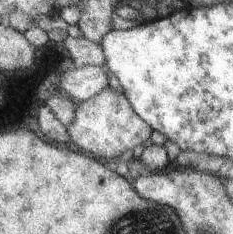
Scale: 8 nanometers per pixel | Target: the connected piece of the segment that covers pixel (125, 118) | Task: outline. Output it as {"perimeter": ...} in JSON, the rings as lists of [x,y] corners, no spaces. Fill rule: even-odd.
{"perimeter":[[[105,87],[89,100],[79,104],[75,120],[67,128],[70,134],[70,147],[107,160],[118,158],[123,152],[129,152],[135,146],[143,144],[153,131],[140,116],[135,114],[130,100],[127,100],[123,93],[110,87]]]}

